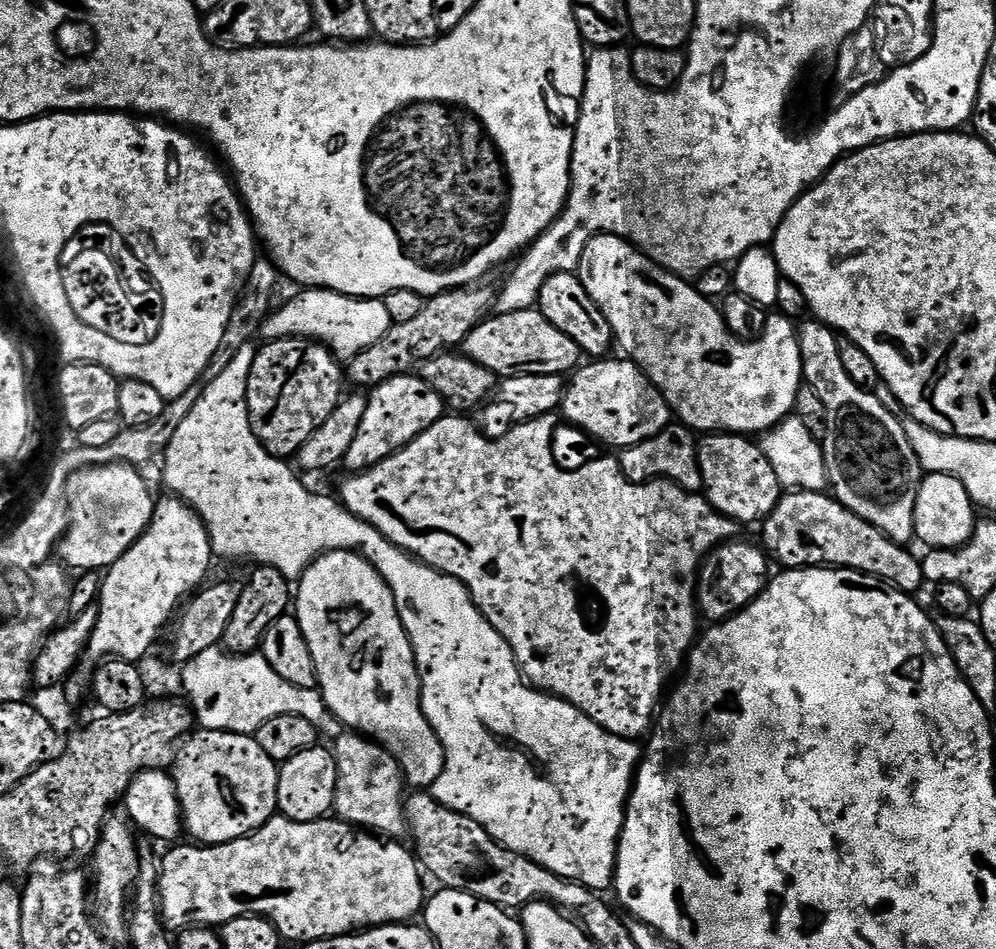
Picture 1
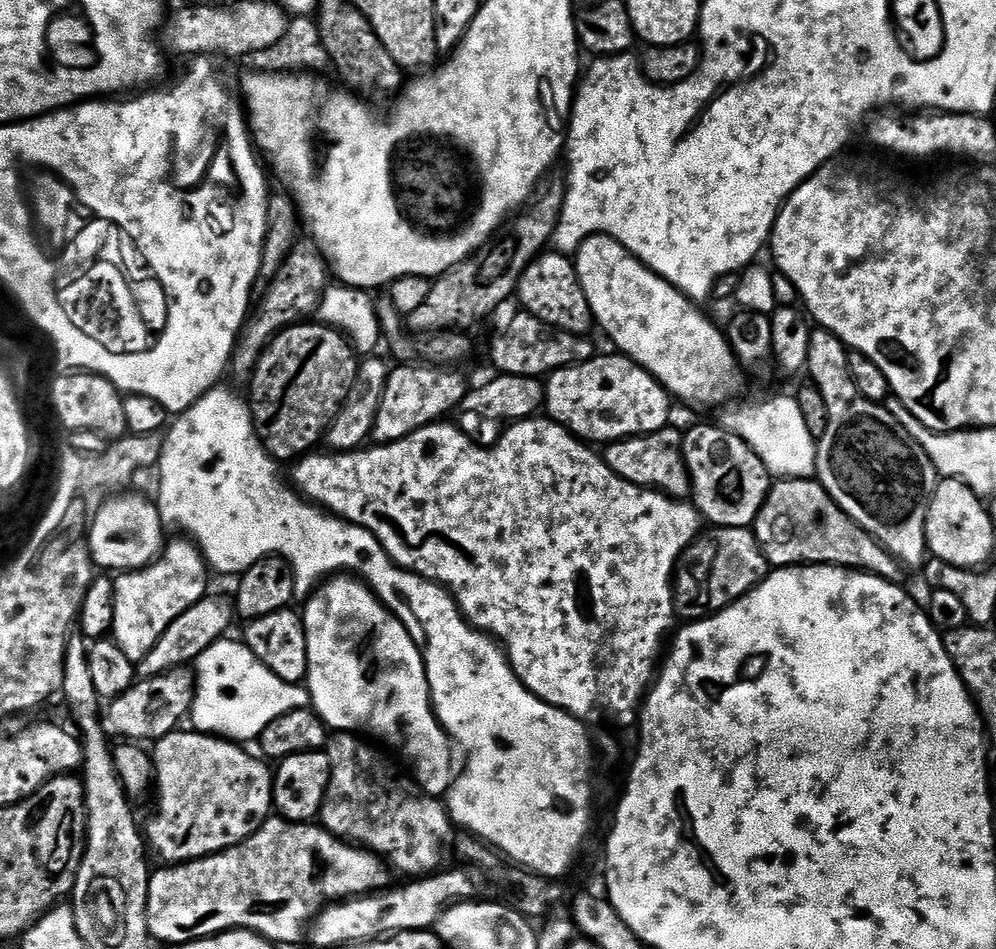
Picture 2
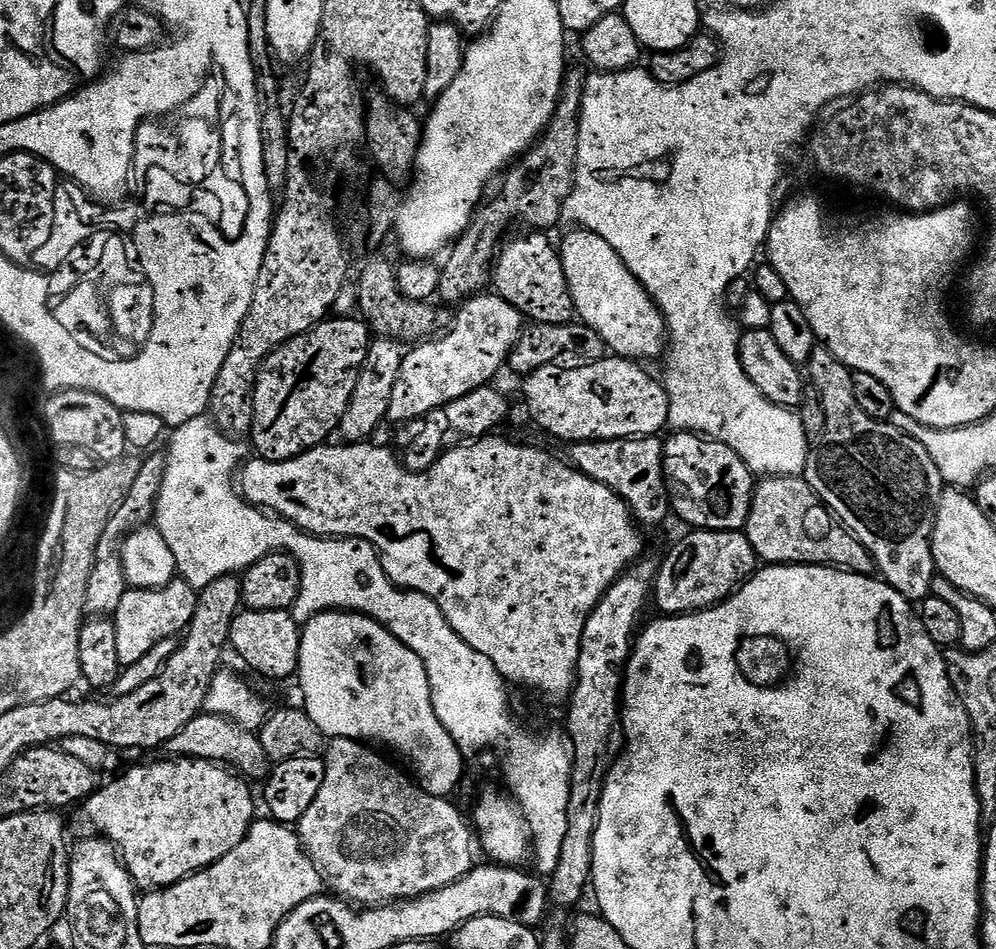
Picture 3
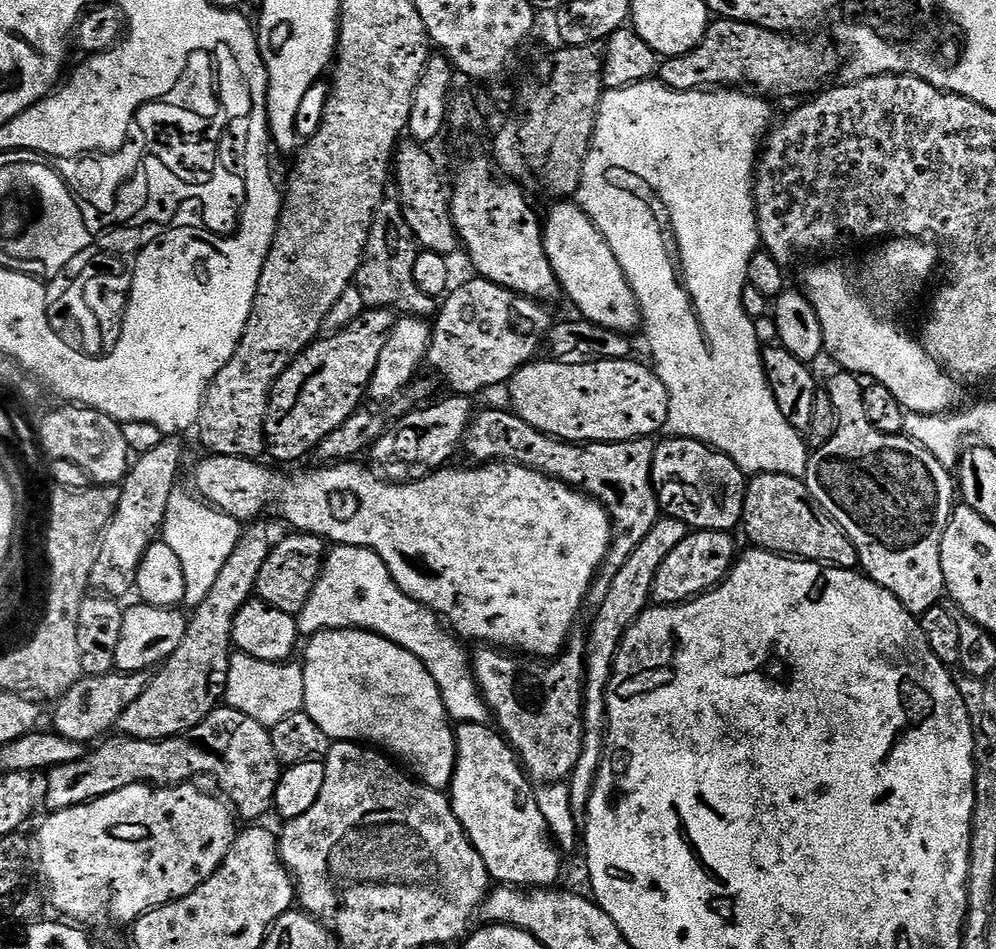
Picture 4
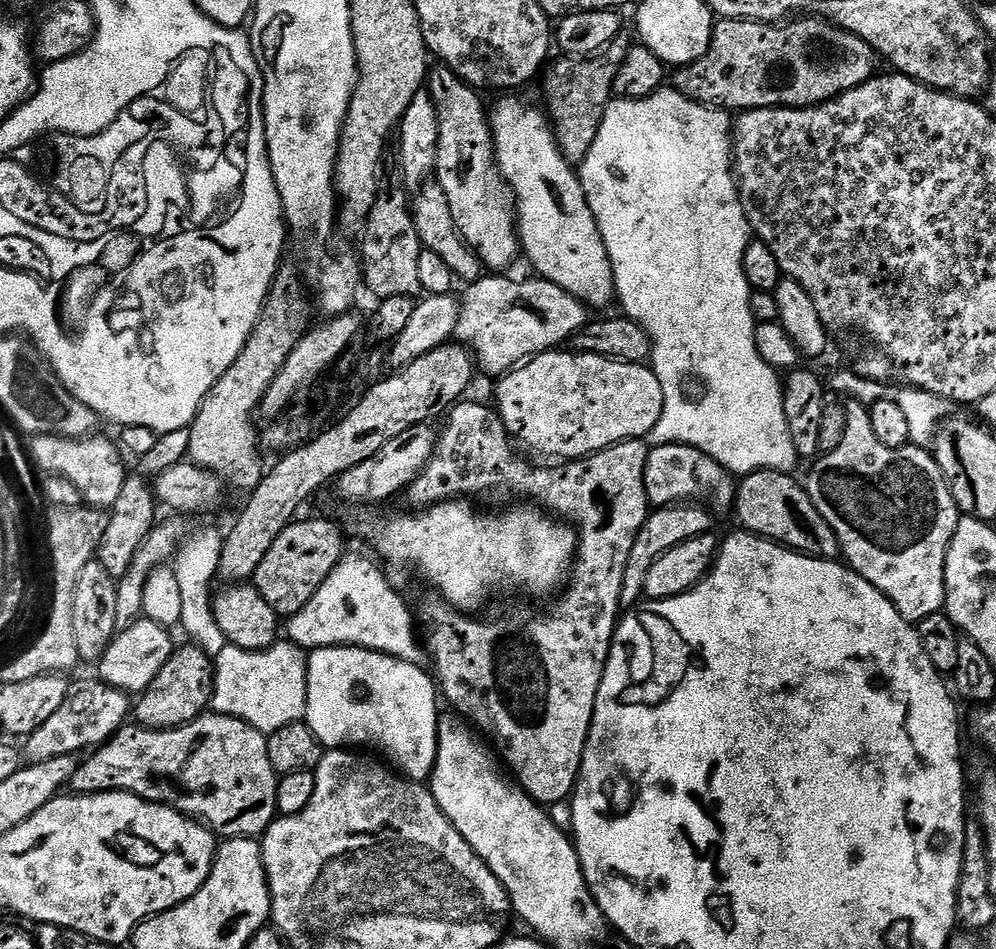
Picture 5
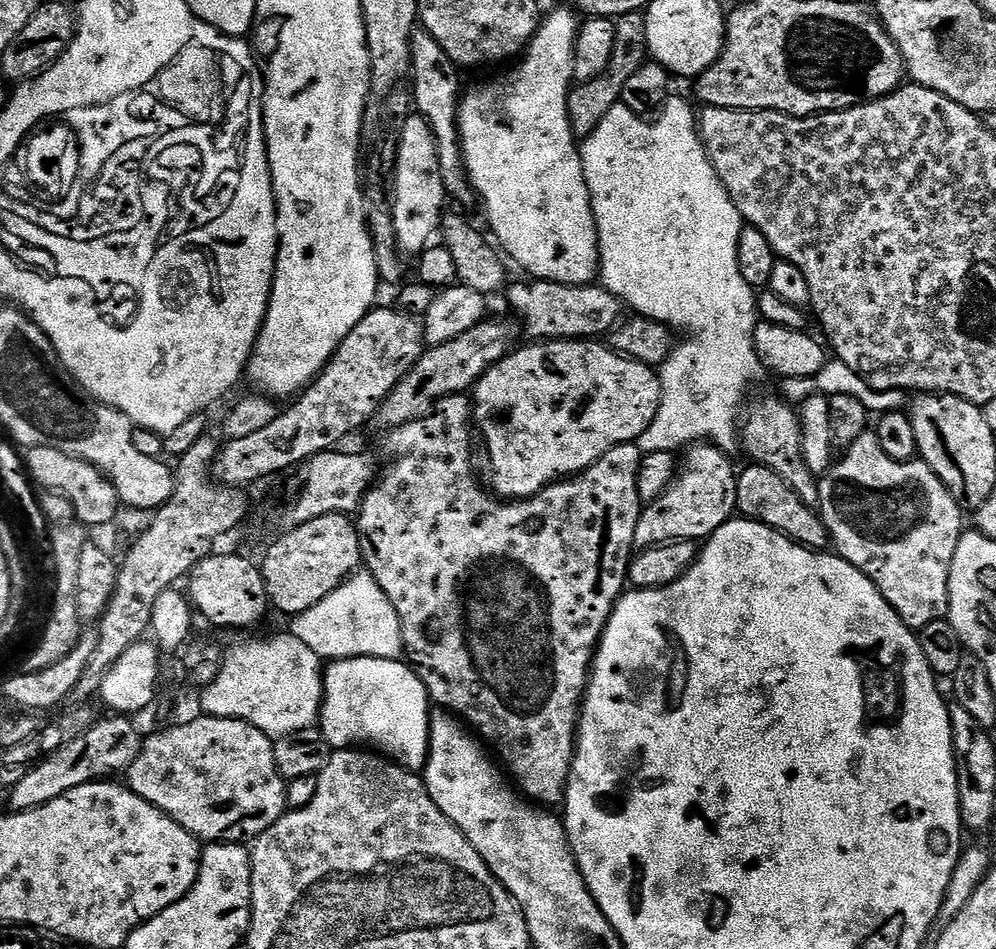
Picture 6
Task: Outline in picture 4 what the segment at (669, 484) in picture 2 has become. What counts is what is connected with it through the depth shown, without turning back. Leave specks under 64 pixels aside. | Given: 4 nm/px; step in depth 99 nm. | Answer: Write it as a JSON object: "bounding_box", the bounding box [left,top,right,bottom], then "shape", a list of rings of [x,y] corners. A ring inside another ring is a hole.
{"bounding_box":[462,408,661,609],"shape":[[[488,408],[473,415],[464,431],[462,448],[468,451],[472,462],[521,464],[564,484],[571,484],[573,488],[593,496],[607,510],[612,520],[612,545],[588,591],[586,604],[589,609],[599,608],[602,598],[606,598],[610,590],[610,582],[614,582],[614,574],[622,570],[638,542],[642,542],[642,538],[646,538],[646,534],[654,530],[657,520],[661,519],[660,503],[652,484],[656,444],[651,439],[619,440],[613,444],[557,440],[555,436],[547,436],[542,430],[530,426],[530,422],[511,410],[503,412],[500,408]]]}

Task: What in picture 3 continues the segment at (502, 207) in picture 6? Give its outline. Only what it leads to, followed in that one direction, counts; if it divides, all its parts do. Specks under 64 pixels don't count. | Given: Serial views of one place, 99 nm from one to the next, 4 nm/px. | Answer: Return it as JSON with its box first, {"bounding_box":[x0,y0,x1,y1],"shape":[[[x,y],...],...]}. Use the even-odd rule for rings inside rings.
{"bounding_box":[559,231,670,362],"shape":[[[572,231],[576,232],[570,233],[565,238],[564,244],[559,245],[559,250],[562,266],[566,270],[566,282],[574,298],[576,316],[594,330],[598,330],[598,334],[602,334],[609,349],[617,357],[627,358],[633,362],[645,362],[644,360],[652,360],[655,356],[663,357],[670,340],[670,331],[668,322],[659,305],[652,299],[652,295],[644,289],[638,277],[629,270],[626,262],[622,262],[620,255],[616,253],[614,246],[610,246],[610,242],[606,242],[606,238],[593,232]]]}

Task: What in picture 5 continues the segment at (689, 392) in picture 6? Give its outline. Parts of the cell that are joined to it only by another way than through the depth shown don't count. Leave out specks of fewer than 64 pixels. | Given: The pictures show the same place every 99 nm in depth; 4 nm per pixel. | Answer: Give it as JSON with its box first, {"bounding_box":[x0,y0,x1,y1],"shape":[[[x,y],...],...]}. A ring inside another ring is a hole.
{"bounding_box":[579,90,798,478],"shape":[[[675,90],[655,92],[640,100],[613,99],[609,103],[606,114],[602,118],[602,126],[598,126],[598,138],[590,146],[590,154],[586,154],[584,163],[579,165],[580,184],[584,187],[586,202],[594,214],[594,222],[598,222],[598,230],[602,234],[602,242],[606,246],[606,254],[610,258],[610,266],[616,283],[615,299],[620,300],[623,315],[636,320],[652,339],[650,367],[662,386],[662,418],[650,430],[646,437],[649,445],[685,444],[691,448],[702,450],[710,458],[714,458],[733,477],[743,478],[752,472],[787,472],[798,464],[794,450],[794,438],[790,438],[790,426],[786,426],[786,410],[782,403],[782,380],[777,369],[762,362],[762,354],[754,346],[754,330],[757,323],[750,310],[750,298],[753,290],[746,282],[746,274],[742,270],[742,254],[746,254],[746,246],[750,239],[748,219],[744,217],[740,191],[732,171],[734,155],[734,120],[723,108],[710,108],[707,104],[699,104],[686,98]]]}

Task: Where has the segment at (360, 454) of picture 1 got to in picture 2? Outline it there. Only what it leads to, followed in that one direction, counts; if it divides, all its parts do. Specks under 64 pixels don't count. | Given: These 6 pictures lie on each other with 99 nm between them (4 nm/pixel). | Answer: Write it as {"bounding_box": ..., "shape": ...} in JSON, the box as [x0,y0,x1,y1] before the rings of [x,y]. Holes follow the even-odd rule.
{"bounding_box":[371,366,470,444],"shape":[[[431,366],[393,367],[388,374],[386,390],[378,406],[376,425],[372,428],[371,439],[376,444],[392,444],[406,438],[420,428],[443,421],[451,408],[459,409],[469,392],[470,384],[463,380],[456,370],[433,368]]]}

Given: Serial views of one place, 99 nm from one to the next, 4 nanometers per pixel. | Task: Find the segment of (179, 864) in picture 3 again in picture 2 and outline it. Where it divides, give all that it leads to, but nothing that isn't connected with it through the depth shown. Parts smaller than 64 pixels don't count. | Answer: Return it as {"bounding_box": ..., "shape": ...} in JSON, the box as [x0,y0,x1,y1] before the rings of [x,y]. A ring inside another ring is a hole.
{"bounding_box":[146,730,274,866],"shape":[[[177,730],[166,734],[161,740],[155,741],[154,747],[151,749],[150,755],[154,765],[154,794],[156,792],[156,813],[152,816],[152,821],[146,826],[146,843],[147,847],[156,856],[168,866],[175,866],[178,864],[186,864],[190,860],[200,860],[203,856],[212,856],[216,852],[225,852],[228,848],[233,848],[236,844],[241,844],[246,837],[253,836],[260,825],[265,820],[273,815],[274,805],[272,803],[272,781],[274,779],[273,773],[270,771],[269,765],[263,759],[255,760],[250,753],[247,752],[248,748],[241,746],[228,739],[221,739],[217,735],[204,735],[195,730]]]}

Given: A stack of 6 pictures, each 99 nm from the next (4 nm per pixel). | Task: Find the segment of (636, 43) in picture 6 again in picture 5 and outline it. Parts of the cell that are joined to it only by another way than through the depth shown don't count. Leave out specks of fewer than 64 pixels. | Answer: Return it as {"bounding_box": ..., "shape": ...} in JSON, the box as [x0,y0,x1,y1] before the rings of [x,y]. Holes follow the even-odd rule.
{"bounding_box":[542,31,634,166],"shape":[[[620,31],[603,54],[593,54],[587,58],[553,59],[543,73],[545,76],[542,104],[546,109],[551,130],[556,136],[556,145],[564,159],[573,166],[584,163],[586,154],[590,154],[594,138],[598,138],[598,126],[602,126],[602,118],[613,99],[612,83],[628,49],[634,44],[633,37],[629,36],[627,31]]]}

